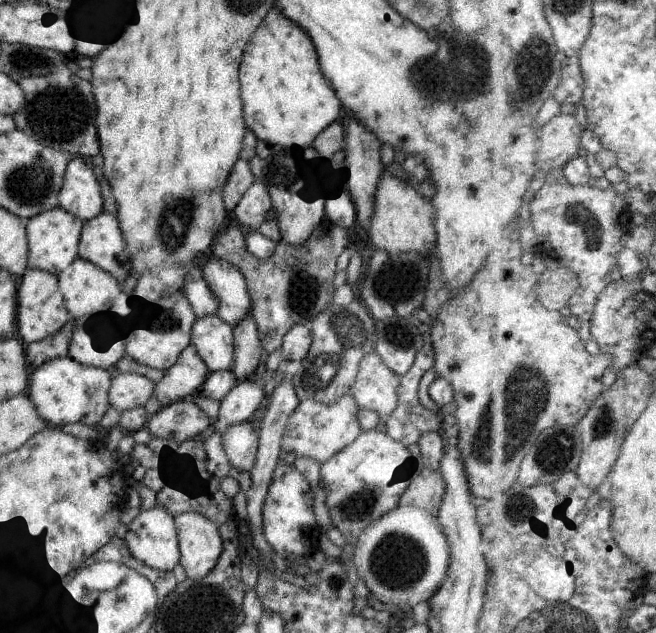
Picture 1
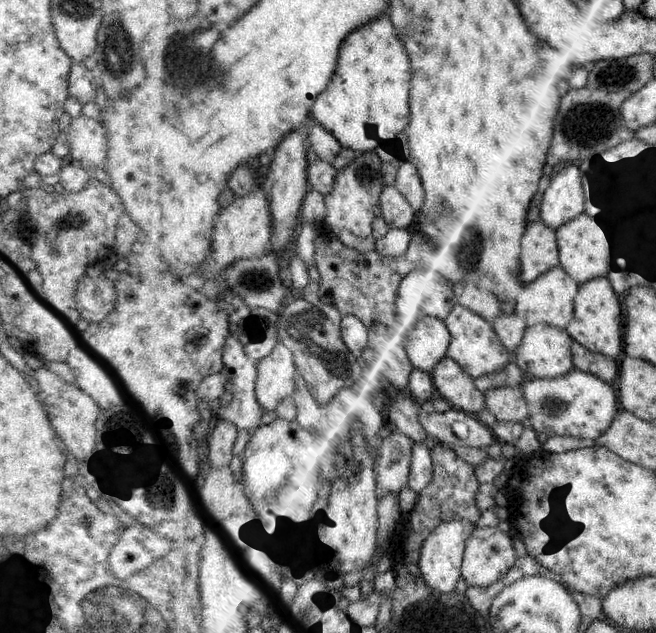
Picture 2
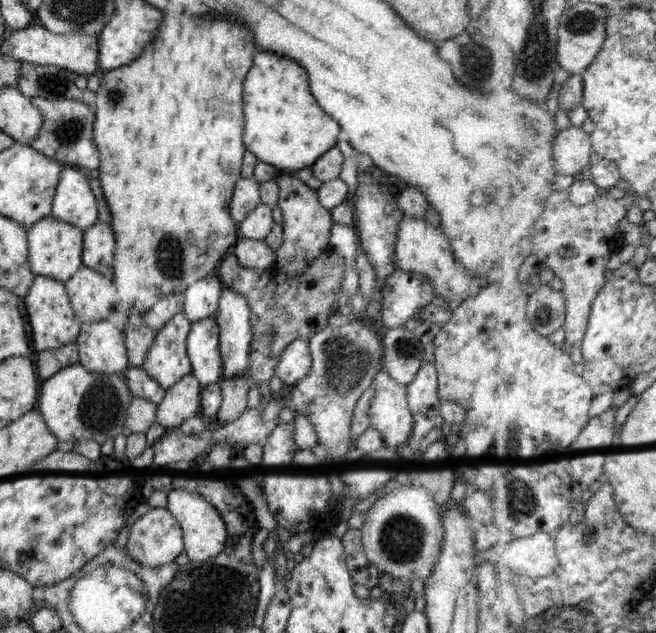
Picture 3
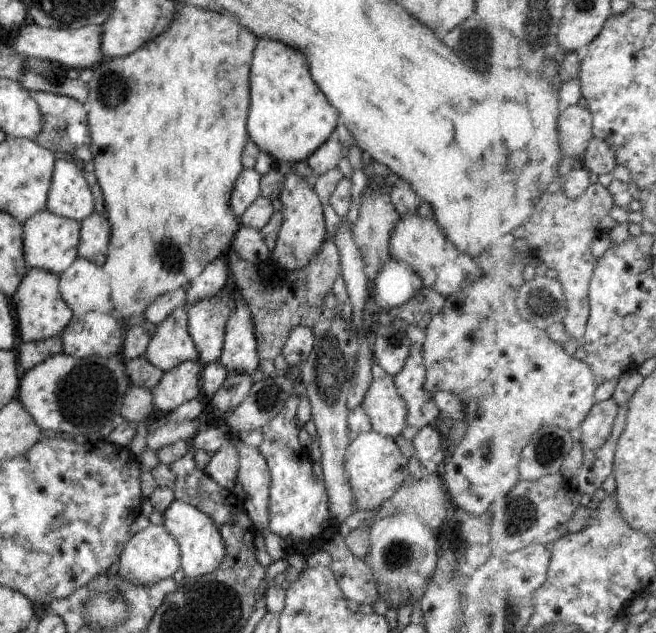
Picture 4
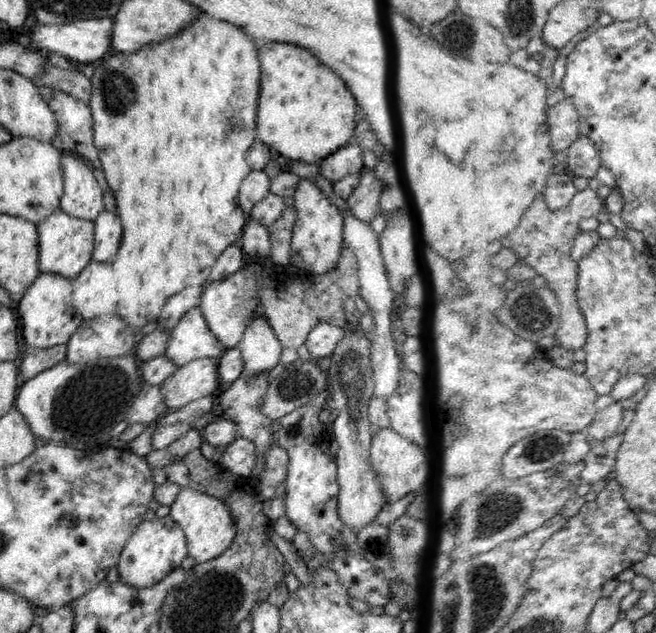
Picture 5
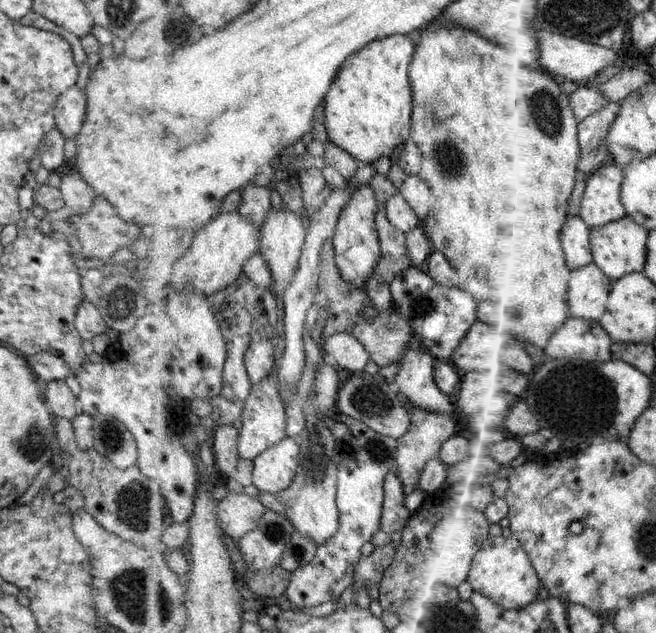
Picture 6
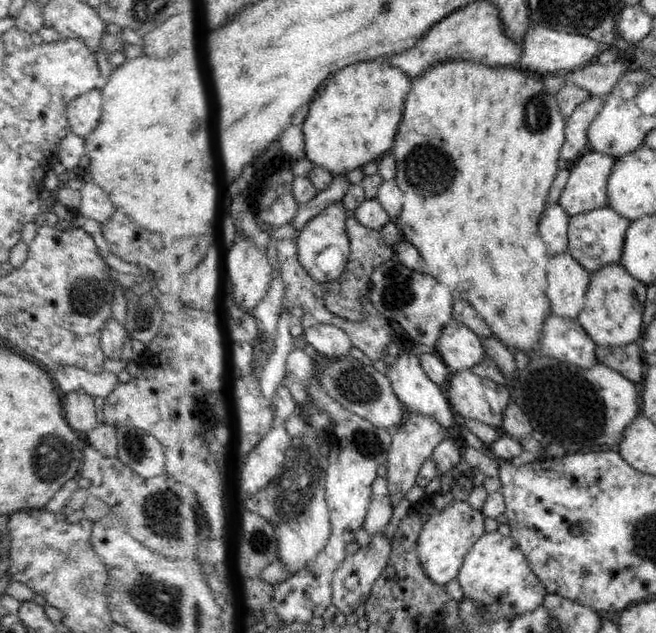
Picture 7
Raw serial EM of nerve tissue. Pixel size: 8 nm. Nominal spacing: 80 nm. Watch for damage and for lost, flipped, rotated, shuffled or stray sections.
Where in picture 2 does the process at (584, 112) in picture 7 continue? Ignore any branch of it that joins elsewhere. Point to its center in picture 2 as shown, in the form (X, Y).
(588, 124)

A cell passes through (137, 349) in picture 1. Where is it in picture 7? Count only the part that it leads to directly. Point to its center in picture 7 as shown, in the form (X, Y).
(461, 346)

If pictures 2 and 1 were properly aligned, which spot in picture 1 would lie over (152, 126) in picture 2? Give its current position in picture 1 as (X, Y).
(500, 125)

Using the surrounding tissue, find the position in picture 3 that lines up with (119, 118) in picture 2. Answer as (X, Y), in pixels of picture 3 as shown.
(535, 130)

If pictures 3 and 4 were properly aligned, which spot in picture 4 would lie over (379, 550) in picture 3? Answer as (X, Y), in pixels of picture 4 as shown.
(375, 567)

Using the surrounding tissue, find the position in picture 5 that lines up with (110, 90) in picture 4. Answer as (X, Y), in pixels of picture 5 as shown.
(113, 83)

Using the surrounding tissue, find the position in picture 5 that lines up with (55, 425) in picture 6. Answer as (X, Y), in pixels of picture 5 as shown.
(612, 440)

